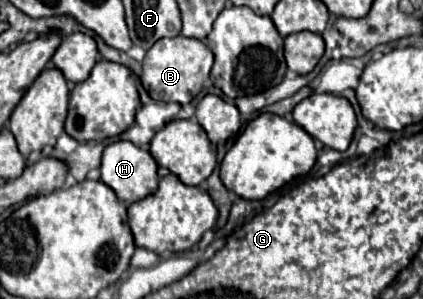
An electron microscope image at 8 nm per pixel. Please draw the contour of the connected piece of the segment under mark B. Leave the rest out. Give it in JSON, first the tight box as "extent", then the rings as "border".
{"extent":[140,36,212,106],"border":[[[186,36],[162,38],[146,52],[140,80],[154,100],[178,102],[184,106],[202,90],[204,80],[210,76],[210,68],[212,68],[212,52],[206,48],[202,40]]]}

